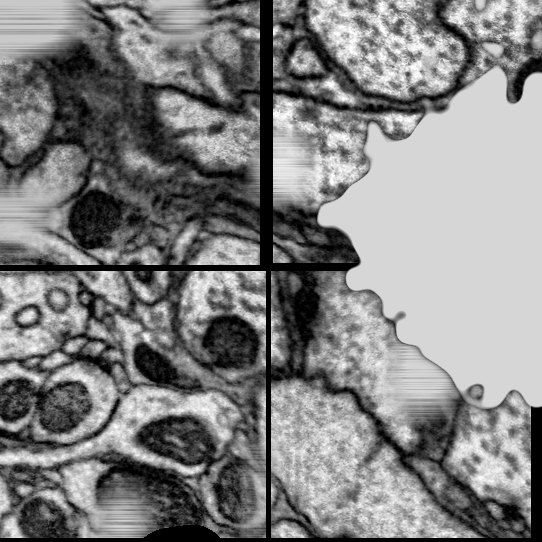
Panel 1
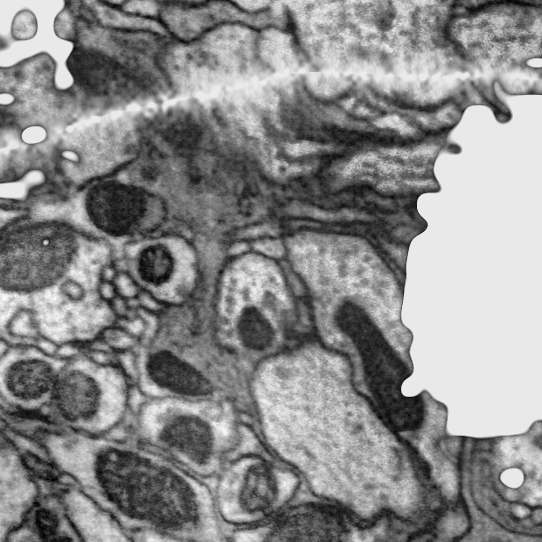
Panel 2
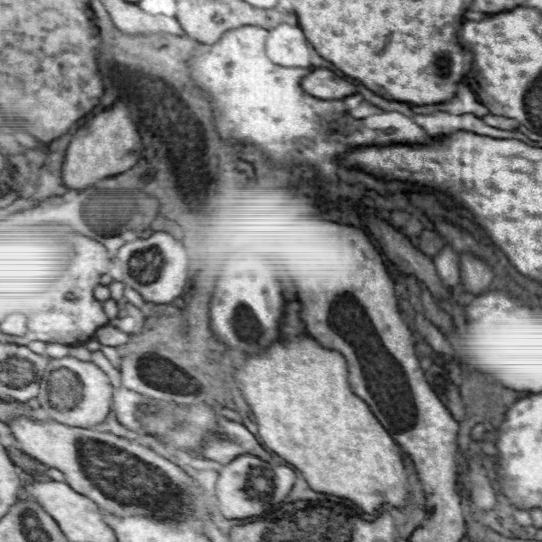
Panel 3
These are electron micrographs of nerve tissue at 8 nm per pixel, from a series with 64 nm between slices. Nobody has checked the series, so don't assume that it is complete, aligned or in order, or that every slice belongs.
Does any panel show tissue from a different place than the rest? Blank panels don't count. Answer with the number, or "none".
none

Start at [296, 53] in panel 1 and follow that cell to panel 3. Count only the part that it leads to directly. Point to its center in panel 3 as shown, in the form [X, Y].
[321, 83]

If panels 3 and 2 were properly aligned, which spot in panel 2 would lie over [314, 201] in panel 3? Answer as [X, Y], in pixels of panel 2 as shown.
[315, 209]

